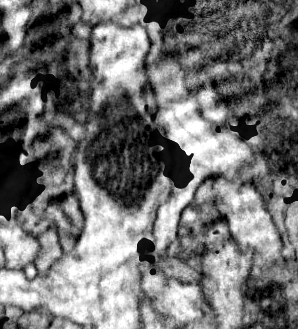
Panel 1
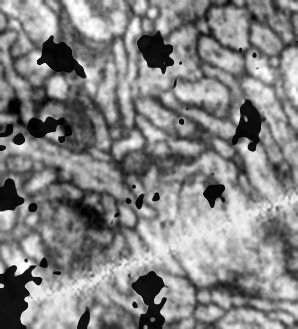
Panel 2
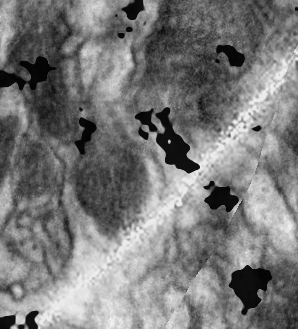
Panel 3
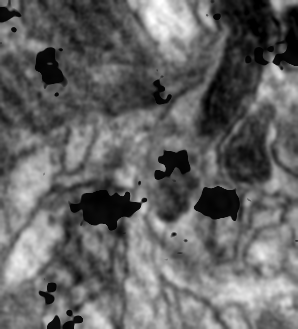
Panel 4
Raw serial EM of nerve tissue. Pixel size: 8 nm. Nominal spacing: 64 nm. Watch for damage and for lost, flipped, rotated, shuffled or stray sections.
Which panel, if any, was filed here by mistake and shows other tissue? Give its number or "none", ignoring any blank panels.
2

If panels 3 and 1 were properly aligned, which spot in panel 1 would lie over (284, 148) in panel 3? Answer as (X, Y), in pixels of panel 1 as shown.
(270, 168)

